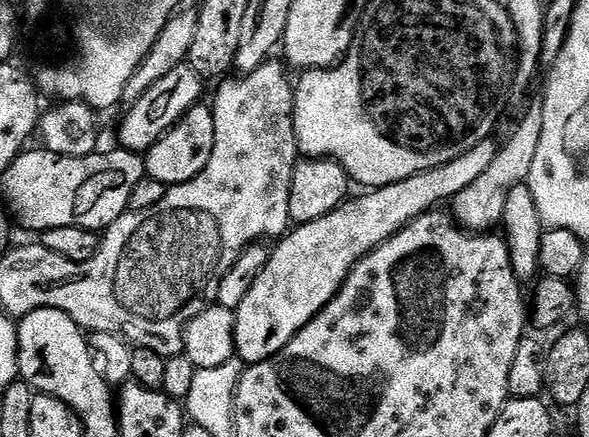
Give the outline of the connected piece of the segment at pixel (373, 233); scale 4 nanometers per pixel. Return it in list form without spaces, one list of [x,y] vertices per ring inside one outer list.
[[[495,137],[482,140],[470,152],[462,152],[458,160],[450,160],[450,164],[442,164],[438,168],[430,168],[426,172],[418,172],[401,182],[395,182],[389,186],[377,186],[364,192],[361,198],[349,197],[334,212],[322,216],[322,220],[314,220],[305,226],[296,226],[291,232],[284,235],[275,243],[275,248],[268,255],[268,263],[260,269],[260,275],[254,280],[250,292],[246,292],[246,300],[234,312],[232,322],[232,335],[236,341],[235,357],[245,364],[253,362],[264,362],[272,358],[290,340],[295,338],[300,331],[310,324],[330,304],[330,300],[335,298],[339,290],[344,287],[352,269],[360,263],[367,254],[372,253],[380,247],[383,242],[395,236],[395,234],[407,226],[413,218],[421,218],[429,213],[439,202],[447,203],[456,197],[458,192],[470,188],[490,164],[494,164],[494,156],[498,156],[501,143]]]

